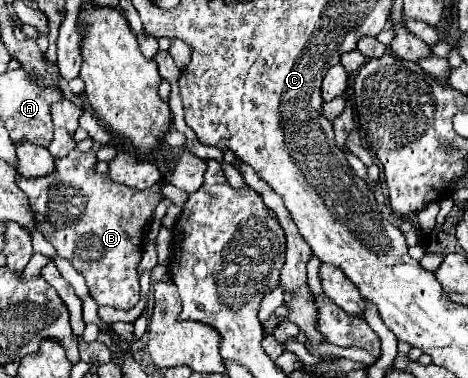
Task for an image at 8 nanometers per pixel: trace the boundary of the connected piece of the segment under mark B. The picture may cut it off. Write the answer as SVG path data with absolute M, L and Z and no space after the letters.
M72 149L66 157L54 159L54 173L46 177L34 179L16 179L16 185L28 195L32 209L36 211L36 229L54 245L58 257L68 259L74 269L86 279L92 299L98 305L110 305L114 309L128 311L140 299L140 283L138 283L138 263L142 259L142 229L148 223L160 201L160 185L154 185L146 191L128 189L126 185L114 183L108 175L96 173L96 151L90 149L86 153Z

